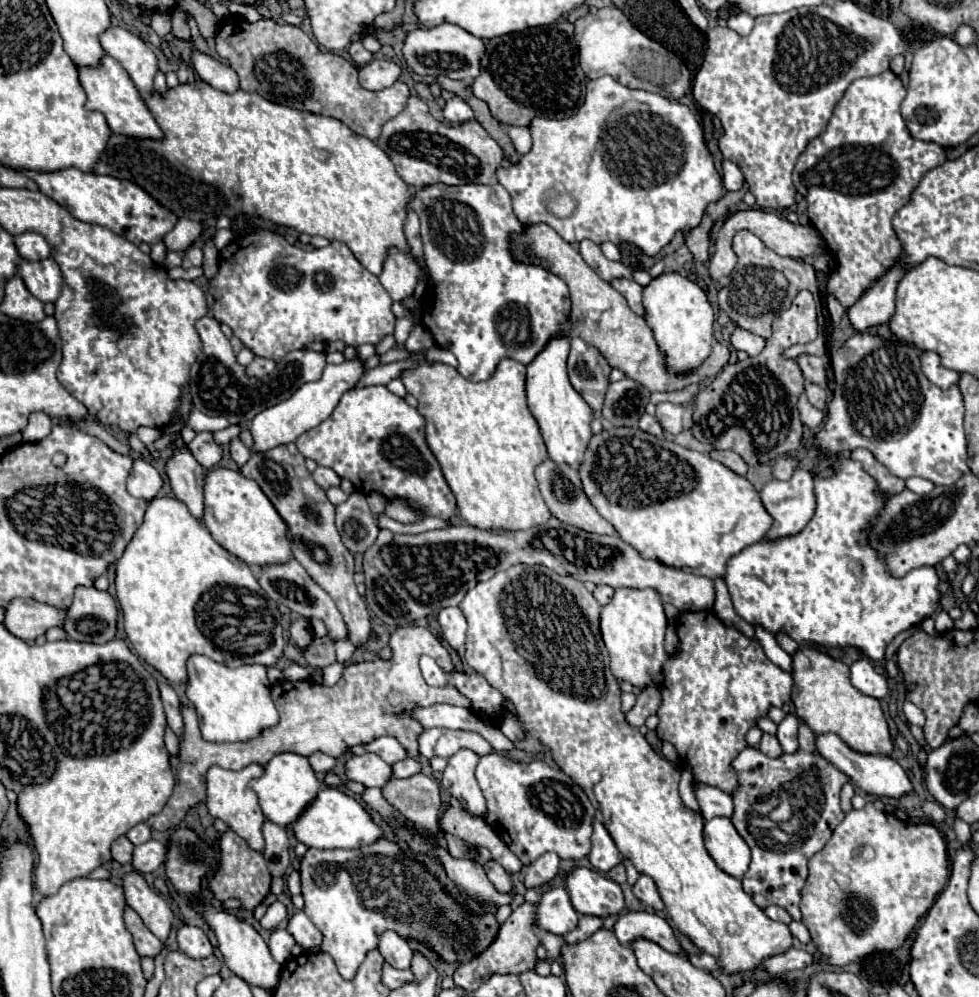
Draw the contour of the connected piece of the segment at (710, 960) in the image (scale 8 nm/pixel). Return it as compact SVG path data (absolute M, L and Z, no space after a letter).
M688 953L686 955L696 967L700 969L706 969L706 971L714 971L718 967L718 957L714 955L696 955L696 953Z

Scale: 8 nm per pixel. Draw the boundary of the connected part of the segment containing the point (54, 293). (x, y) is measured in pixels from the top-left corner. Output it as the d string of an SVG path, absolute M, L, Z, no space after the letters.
M52 257L40 261L22 259L18 275L24 279L28 291L42 303L54 303L58 299L62 287L62 273Z

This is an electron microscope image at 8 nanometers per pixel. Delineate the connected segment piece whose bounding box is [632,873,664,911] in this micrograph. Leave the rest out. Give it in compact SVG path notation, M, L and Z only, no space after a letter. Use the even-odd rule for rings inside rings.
M640 873L640 877L638 877L638 881L634 883L632 891L634 891L634 895L636 895L642 903L654 907L656 911L662 911L662 909L664 909L664 903L662 903L662 899L660 899L660 893L658 893L658 889L656 889L652 877Z

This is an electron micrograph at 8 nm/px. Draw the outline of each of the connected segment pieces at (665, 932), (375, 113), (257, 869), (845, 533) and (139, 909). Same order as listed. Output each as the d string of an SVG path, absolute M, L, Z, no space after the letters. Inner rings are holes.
M638 911L638 913L620 915L618 923L614 925L614 931L622 945L630 945L630 941L634 941L636 937L644 937L658 943L670 953L678 953L678 955L686 953L686 949L680 943L682 935L676 929L672 929L672 925L664 917L656 913Z
M230 17L220 23L214 39L216 53L228 59L230 67L236 71L240 89L256 91L280 105L340 119L354 133L368 139L376 139L376 135L380 135L380 127L402 111L404 99L410 95L408 87L402 81L396 81L390 87L390 93L374 93L364 89L356 81L358 71L344 67L352 65L346 57L320 53L316 43L312 43L310 37L294 25L278 25L272 19L250 23L244 17Z
M234 831L222 833L222 837L220 837L220 867L210 879L210 889L216 899L224 901L224 899L236 897L236 899L240 899L244 909L254 909L258 903L262 903L262 899L270 891L270 879L272 879L270 871L268 871L260 851L250 849L250 845L242 837L238 837Z
M852 459L838 461L838 473L828 479L814 479L816 513L810 523L798 535L760 541L746 547L742 553L728 561L724 581L728 585L734 611L748 623L760 623L768 631L776 633L780 627L792 635L798 643L818 643L832 647L858 647L870 659L884 659L888 643L904 629L910 629L924 617L928 617L940 601L938 575L934 567L918 567L902 579L894 579L884 569L876 551L864 545L870 519L880 511L884 497L876 495L874 479Z
M136 871L124 875L124 895L126 903L142 917L144 925L158 937L168 939L174 913L168 903L148 887L144 877Z

